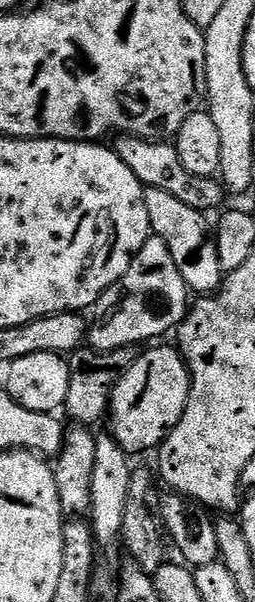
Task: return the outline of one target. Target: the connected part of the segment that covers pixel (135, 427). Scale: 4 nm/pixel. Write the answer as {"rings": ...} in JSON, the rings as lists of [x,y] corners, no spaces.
{"rings":[[[173,345],[157,346],[150,348],[155,350],[150,350],[147,354],[146,351],[139,353],[132,368],[128,368],[128,372],[124,372],[121,380],[113,386],[114,394],[110,398],[109,429],[122,449],[131,455],[138,454],[141,450],[153,451],[161,447],[176,424],[180,424],[184,408],[188,404],[190,370],[186,366],[186,359]]]}

